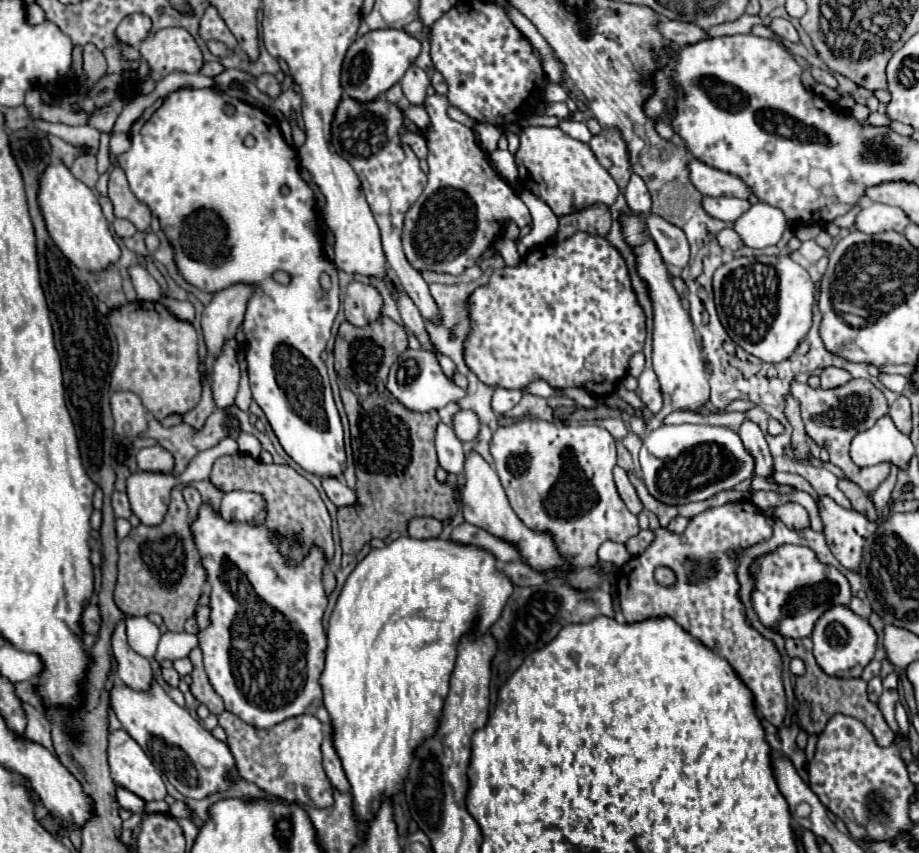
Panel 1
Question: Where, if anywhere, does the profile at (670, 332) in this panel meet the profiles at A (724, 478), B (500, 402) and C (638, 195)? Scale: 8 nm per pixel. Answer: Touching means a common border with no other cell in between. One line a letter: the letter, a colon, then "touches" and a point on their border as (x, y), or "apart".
A: touches (655, 428)
B: apart
C: touches (635, 212)

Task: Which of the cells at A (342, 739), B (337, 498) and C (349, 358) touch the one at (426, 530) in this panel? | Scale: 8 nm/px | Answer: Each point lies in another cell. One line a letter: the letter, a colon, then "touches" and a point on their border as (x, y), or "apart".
A: touches (422, 538)
B: apart
C: touches (423, 516)

